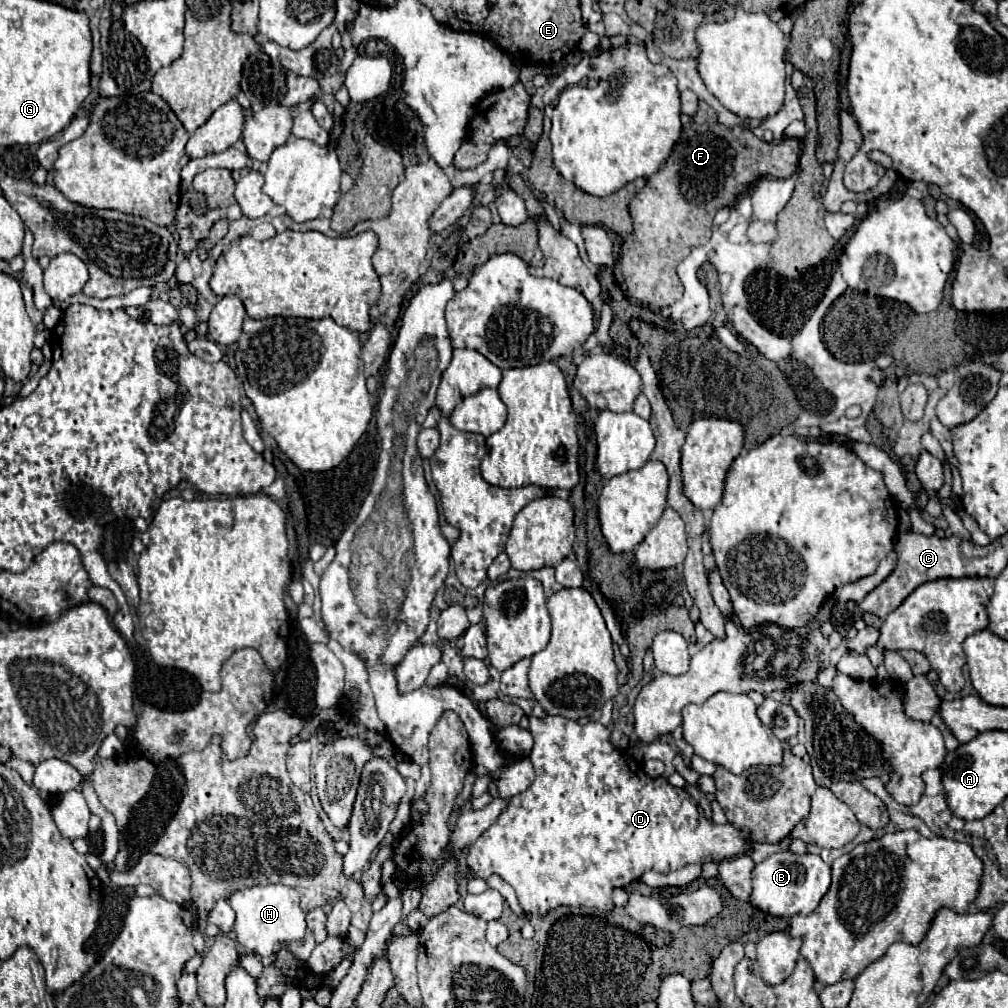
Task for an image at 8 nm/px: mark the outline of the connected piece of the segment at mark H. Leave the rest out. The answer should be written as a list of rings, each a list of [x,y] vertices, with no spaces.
[[[255,885],[243,891],[237,891],[231,899],[229,905],[237,913],[235,921],[235,935],[237,943],[245,951],[253,951],[257,955],[273,957],[279,953],[279,949],[287,949],[299,957],[299,961],[307,961],[315,947],[315,939],[307,931],[305,925],[305,913],[299,907],[299,895],[295,889],[287,885]]]

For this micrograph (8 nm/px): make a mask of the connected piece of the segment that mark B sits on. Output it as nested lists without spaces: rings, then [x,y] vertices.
[[[777,851],[773,855],[769,855],[767,859],[763,859],[761,863],[755,865],[753,873],[751,873],[751,897],[749,903],[773,917],[793,917],[793,915],[809,915],[821,901],[821,897],[827,893],[829,885],[831,885],[831,867],[819,857],[819,855],[797,855],[791,851]]]

